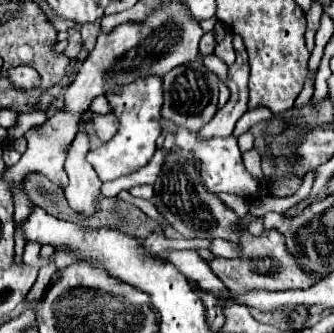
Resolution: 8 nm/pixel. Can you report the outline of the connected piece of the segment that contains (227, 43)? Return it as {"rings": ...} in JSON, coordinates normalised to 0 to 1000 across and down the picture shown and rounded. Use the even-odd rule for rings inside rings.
{"rings":[[[686,96],[686,102],[644,138],[644,162],[650,162],[680,198],[692,198],[698,180],[704,180],[704,156],[698,156],[698,138],[692,138],[692,114],[698,114],[698,102]]]}

